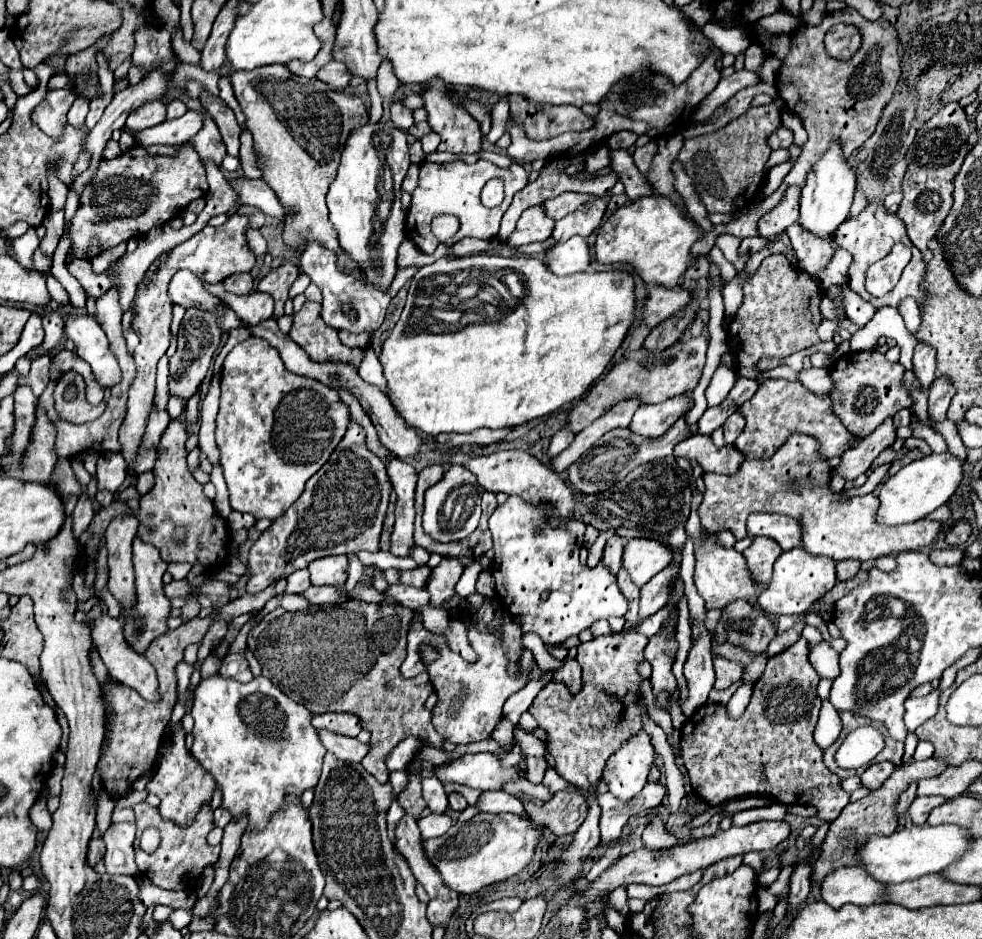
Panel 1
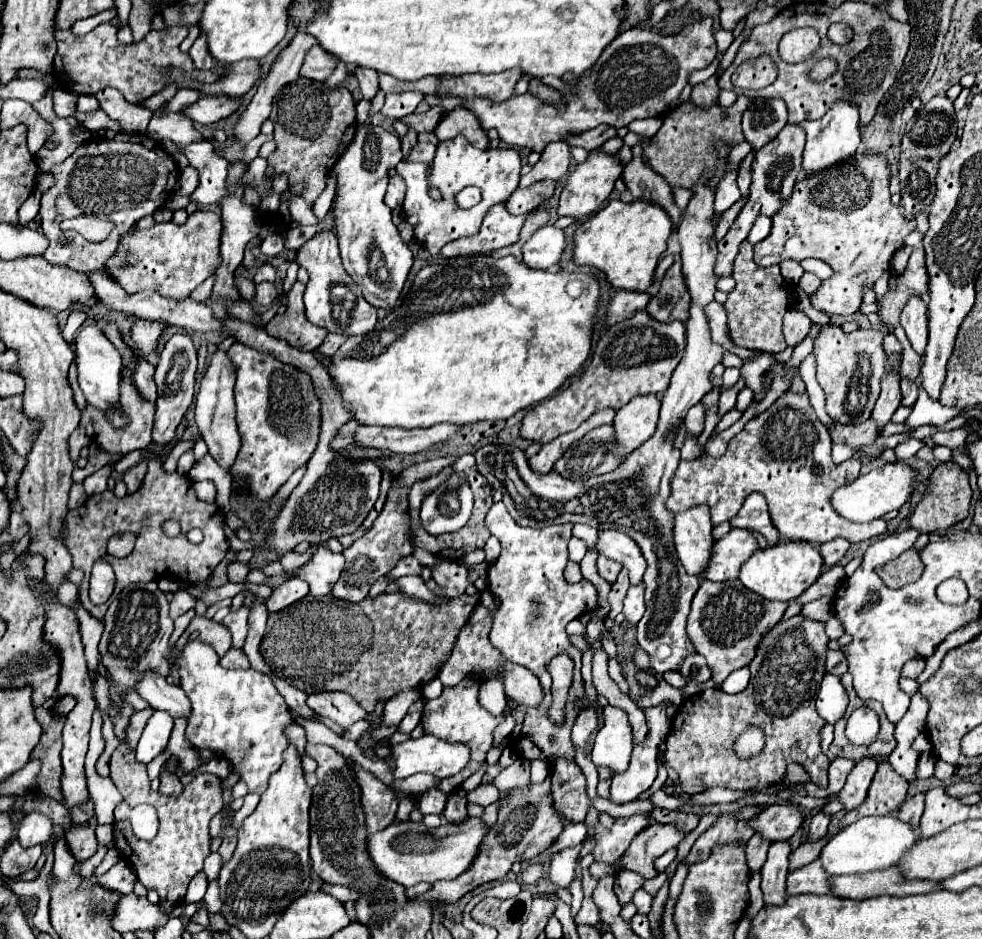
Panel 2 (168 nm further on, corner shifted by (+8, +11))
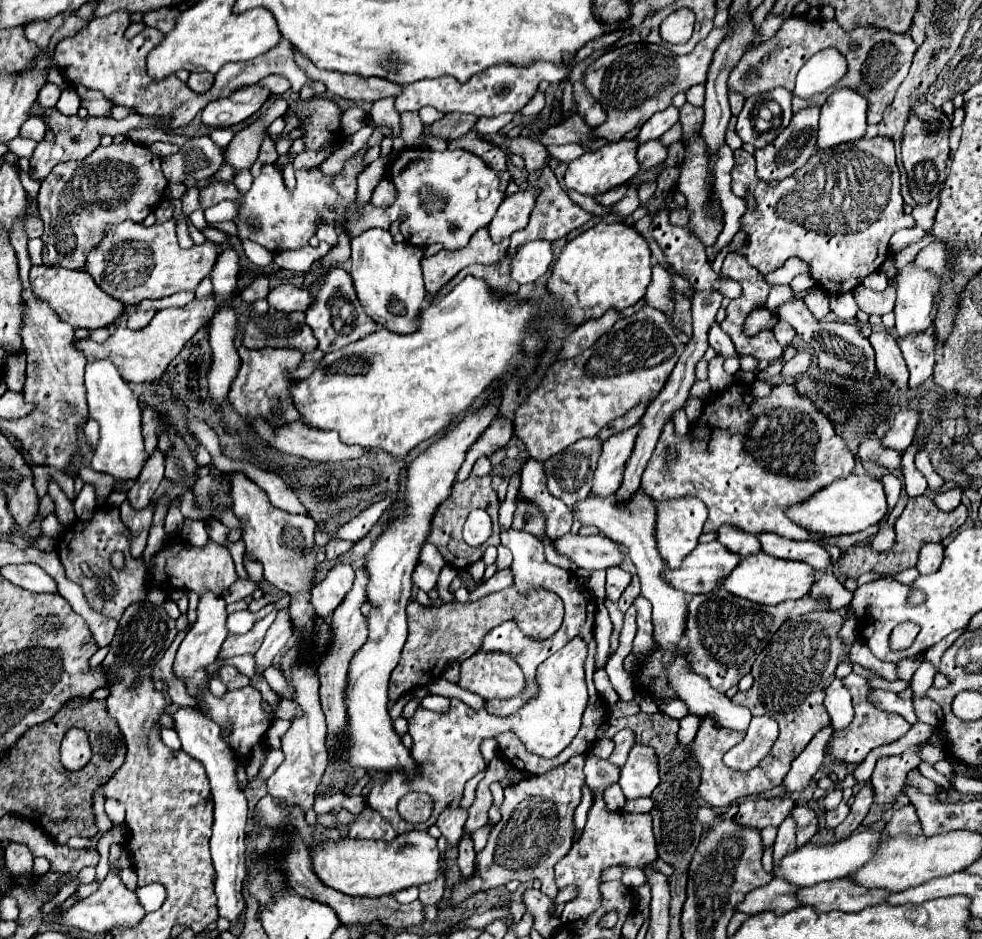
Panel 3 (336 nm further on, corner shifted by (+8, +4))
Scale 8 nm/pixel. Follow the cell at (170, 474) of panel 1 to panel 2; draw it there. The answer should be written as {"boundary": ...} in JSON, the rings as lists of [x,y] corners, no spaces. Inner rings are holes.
{"boundary":[[[155,458],[149,460],[149,470],[143,480],[143,486],[135,494],[127,494],[123,498],[117,498],[111,490],[103,494],[89,496],[83,506],[71,510],[65,516],[65,546],[69,548],[69,554],[73,556],[73,568],[83,570],[83,582],[81,582],[81,602],[83,606],[95,616],[103,618],[109,602],[97,606],[89,600],[89,578],[91,578],[91,568],[97,560],[105,560],[113,566],[113,572],[117,574],[117,586],[111,596],[111,600],[129,584],[133,582],[153,582],[159,580],[161,576],[175,576],[177,580],[185,584],[199,584],[207,582],[217,568],[217,564],[225,558],[229,552],[229,542],[223,532],[223,514],[215,504],[207,504],[197,500],[193,492],[193,482],[185,476],[179,474],[167,474],[163,470],[163,464]],[[165,520],[179,520],[181,524],[181,534],[175,538],[167,538],[163,534],[163,522]],[[191,528],[201,528],[203,530],[203,542],[193,544],[187,538],[187,532]],[[121,532],[131,532],[135,534],[135,548],[133,552],[119,560],[107,554],[105,546],[107,540],[113,534]]]}

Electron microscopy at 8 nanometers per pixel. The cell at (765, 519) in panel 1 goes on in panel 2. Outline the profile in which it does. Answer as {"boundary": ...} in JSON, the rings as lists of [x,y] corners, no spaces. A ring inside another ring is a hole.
{"boundary":[[[751,494],[745,500],[739,514],[731,520],[731,528],[743,528],[743,530],[749,530],[749,532],[757,532],[765,538],[765,542],[769,546],[777,544],[777,538],[779,538],[779,532],[769,518],[767,502],[761,494]]]}

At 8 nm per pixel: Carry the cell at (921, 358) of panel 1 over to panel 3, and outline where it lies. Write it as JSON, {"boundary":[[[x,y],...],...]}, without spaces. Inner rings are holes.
{"boundary":[[[913,263],[905,265],[899,271],[897,281],[897,303],[895,303],[895,329],[899,337],[909,337],[923,333],[931,327],[931,309],[933,295],[939,287],[939,281],[931,271],[915,269]]]}

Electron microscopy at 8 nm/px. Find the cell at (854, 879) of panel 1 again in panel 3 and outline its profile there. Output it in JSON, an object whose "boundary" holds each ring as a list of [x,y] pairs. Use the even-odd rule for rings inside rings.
{"boundary":[[[773,877],[767,885],[747,893],[745,901],[737,905],[737,911],[751,913],[751,915],[769,911],[769,909],[775,913],[787,913],[791,909],[801,907],[801,901],[797,899],[797,889],[799,889],[797,885],[781,877]]]}

